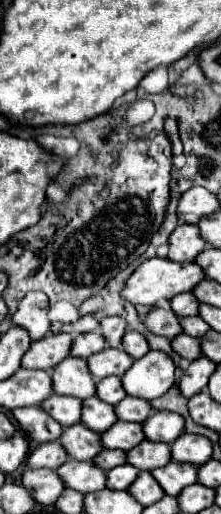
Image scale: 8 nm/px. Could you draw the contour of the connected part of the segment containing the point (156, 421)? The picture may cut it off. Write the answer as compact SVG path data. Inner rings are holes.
M155 412L147 422L143 422L143 434L151 442L171 444L175 438L183 434L183 418L175 412Z

